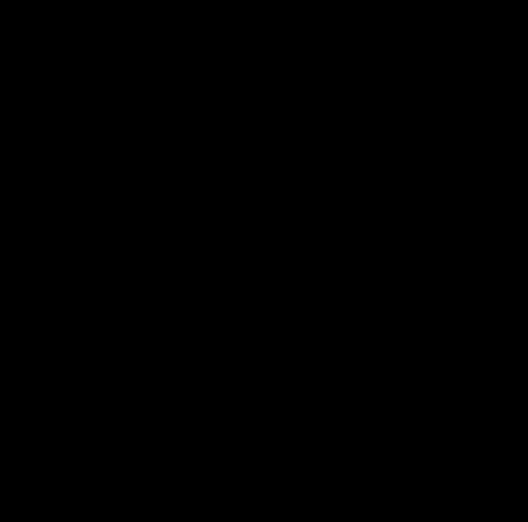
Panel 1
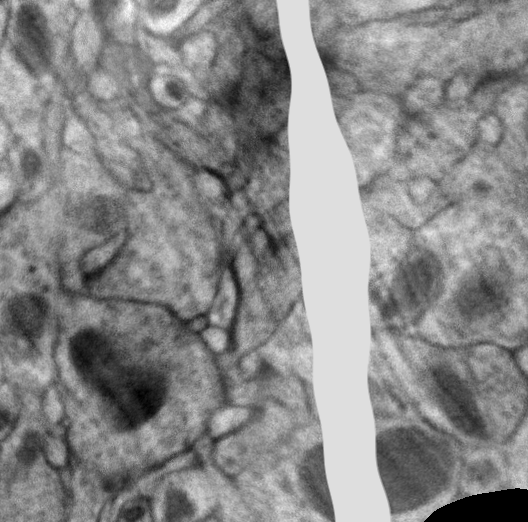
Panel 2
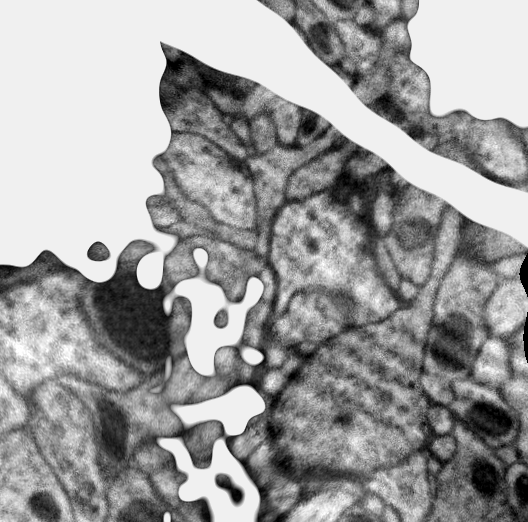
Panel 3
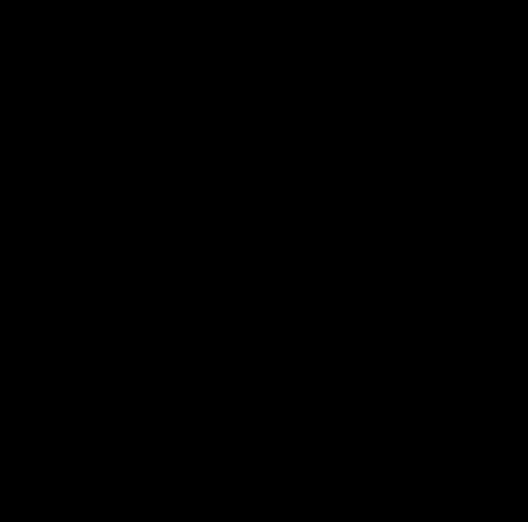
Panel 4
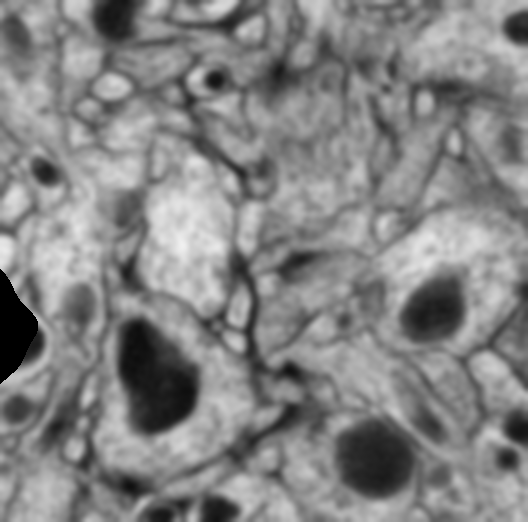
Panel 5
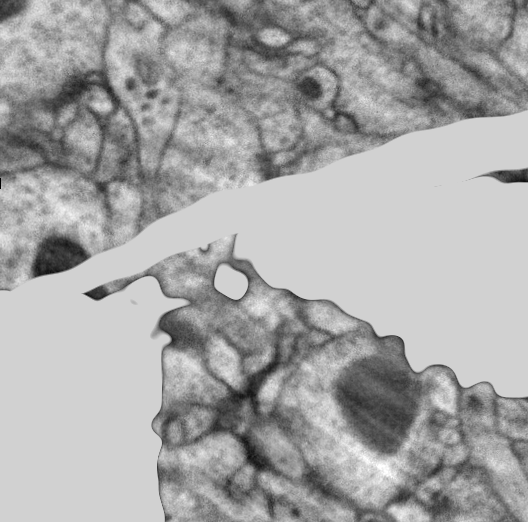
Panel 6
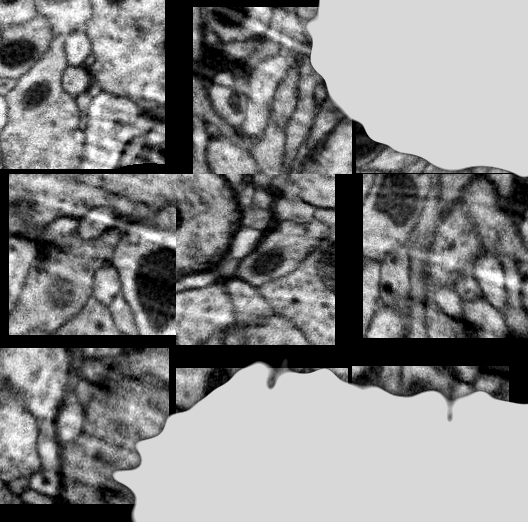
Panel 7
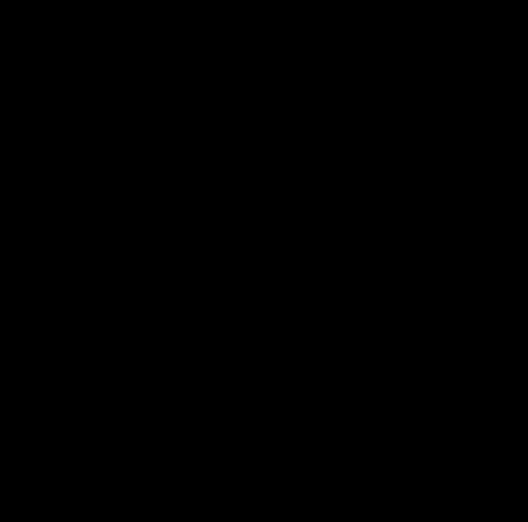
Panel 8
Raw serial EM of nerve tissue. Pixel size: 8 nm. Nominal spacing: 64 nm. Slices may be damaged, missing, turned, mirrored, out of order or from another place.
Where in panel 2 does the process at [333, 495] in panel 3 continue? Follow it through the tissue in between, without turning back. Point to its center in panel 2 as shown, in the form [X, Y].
[179, 503]

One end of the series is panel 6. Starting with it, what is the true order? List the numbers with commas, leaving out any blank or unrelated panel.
6, 5, 2, 7, 3

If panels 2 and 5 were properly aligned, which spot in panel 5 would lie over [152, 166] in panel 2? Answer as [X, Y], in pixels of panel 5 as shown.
[165, 156]

